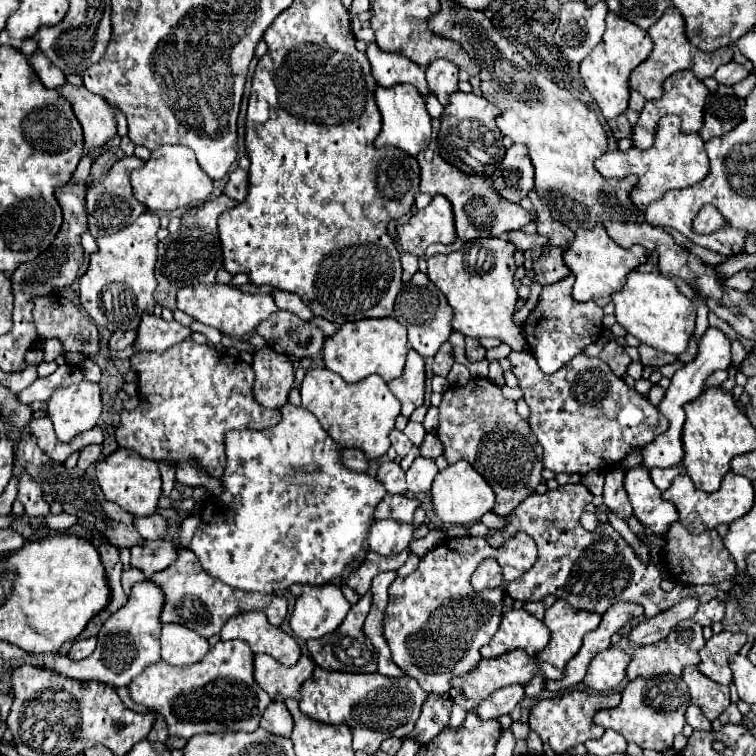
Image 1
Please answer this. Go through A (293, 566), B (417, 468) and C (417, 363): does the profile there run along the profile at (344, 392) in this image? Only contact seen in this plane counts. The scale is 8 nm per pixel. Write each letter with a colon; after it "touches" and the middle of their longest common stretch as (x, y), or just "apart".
A: touches (321, 426)
B: apart
C: touches (394, 395)

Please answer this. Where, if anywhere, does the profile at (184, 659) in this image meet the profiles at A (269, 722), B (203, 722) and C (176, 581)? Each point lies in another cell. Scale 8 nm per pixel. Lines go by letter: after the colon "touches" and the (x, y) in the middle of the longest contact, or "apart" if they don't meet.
A: apart
B: touches (188, 664)
C: touches (187, 628)

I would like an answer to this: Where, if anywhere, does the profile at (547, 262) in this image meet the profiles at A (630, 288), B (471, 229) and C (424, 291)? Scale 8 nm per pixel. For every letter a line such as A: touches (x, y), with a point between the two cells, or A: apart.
A: apart
B: apart
C: apart

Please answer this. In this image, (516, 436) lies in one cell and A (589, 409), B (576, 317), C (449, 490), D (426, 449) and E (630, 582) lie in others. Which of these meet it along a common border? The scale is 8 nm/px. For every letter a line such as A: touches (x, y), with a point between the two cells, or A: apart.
A: touches (538, 441)
B: apart
C: touches (481, 476)
D: touches (441, 443)
E: touches (518, 504)

